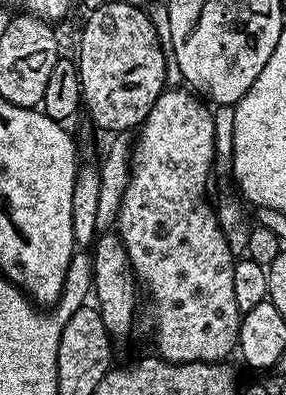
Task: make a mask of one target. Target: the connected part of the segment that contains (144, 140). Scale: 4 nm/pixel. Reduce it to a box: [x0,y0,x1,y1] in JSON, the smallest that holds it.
[117,88,241,364]

